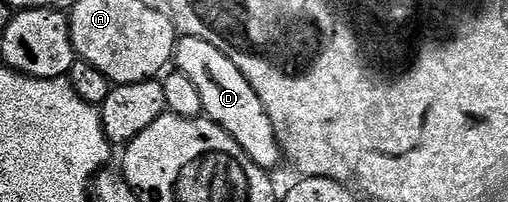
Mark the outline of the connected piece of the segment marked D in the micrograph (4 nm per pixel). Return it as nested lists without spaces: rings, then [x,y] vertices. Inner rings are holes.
[[[184,35],[175,44],[173,63],[178,70],[185,73],[185,77],[189,77],[189,81],[193,81],[193,85],[197,85],[197,93],[201,93],[201,105],[206,118],[213,120],[221,129],[225,129],[225,133],[229,133],[229,137],[233,137],[233,141],[237,141],[237,145],[241,145],[241,149],[245,149],[247,156],[258,167],[272,169],[271,167],[278,165],[279,159],[281,160],[279,142],[275,136],[273,125],[265,113],[265,105],[261,105],[257,93],[253,93],[253,85],[249,85],[249,81],[245,81],[241,69],[237,69],[237,65],[233,65],[233,61],[229,61],[229,57],[225,57],[225,53],[221,53],[221,49],[209,45],[209,41],[201,41],[197,37]]]

